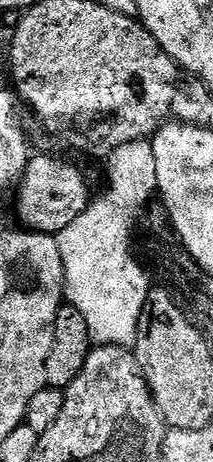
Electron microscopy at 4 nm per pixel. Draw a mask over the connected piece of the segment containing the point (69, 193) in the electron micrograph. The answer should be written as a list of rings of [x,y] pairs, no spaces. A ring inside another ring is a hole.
[[[34,160],[25,170],[20,189],[21,209],[25,212],[24,224],[38,233],[56,235],[63,232],[71,223],[82,220],[86,212],[84,209],[89,205],[89,185],[84,175],[75,166],[60,165],[57,161],[44,165]]]

